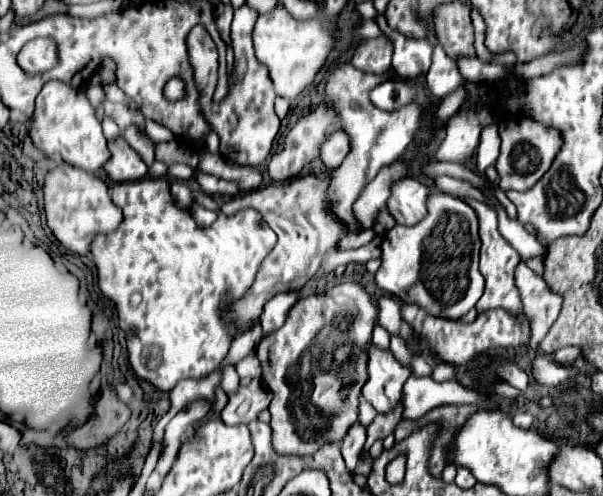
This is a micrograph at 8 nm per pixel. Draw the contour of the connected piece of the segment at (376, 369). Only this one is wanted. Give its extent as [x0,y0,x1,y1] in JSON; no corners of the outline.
[362,344,412,412]

